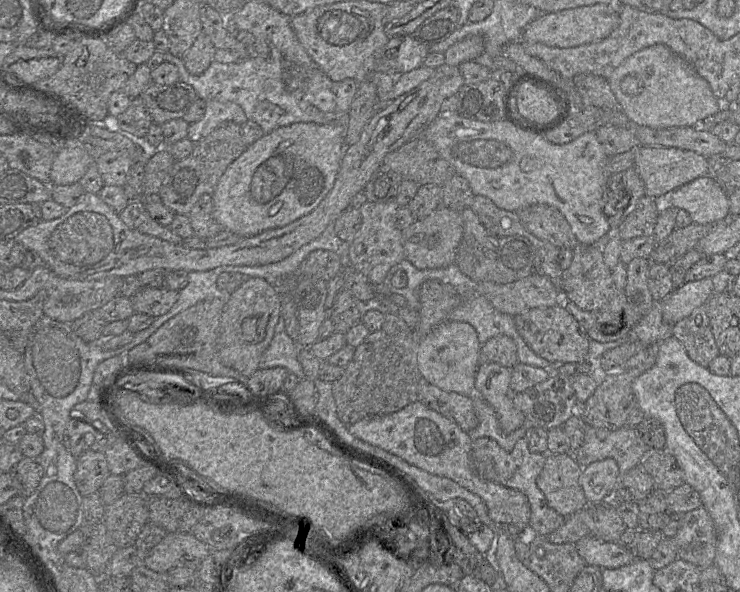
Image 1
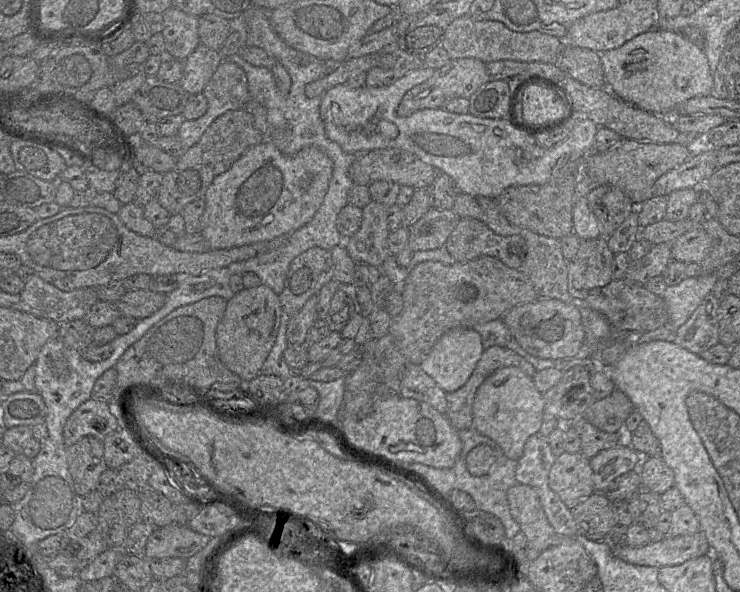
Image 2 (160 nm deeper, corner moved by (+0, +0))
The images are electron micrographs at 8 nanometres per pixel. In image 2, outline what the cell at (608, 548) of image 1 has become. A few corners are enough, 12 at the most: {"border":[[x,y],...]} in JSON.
{"border":[[705,534],[665,536],[643,546],[614,546],[640,566],[665,567],[710,552]]}

